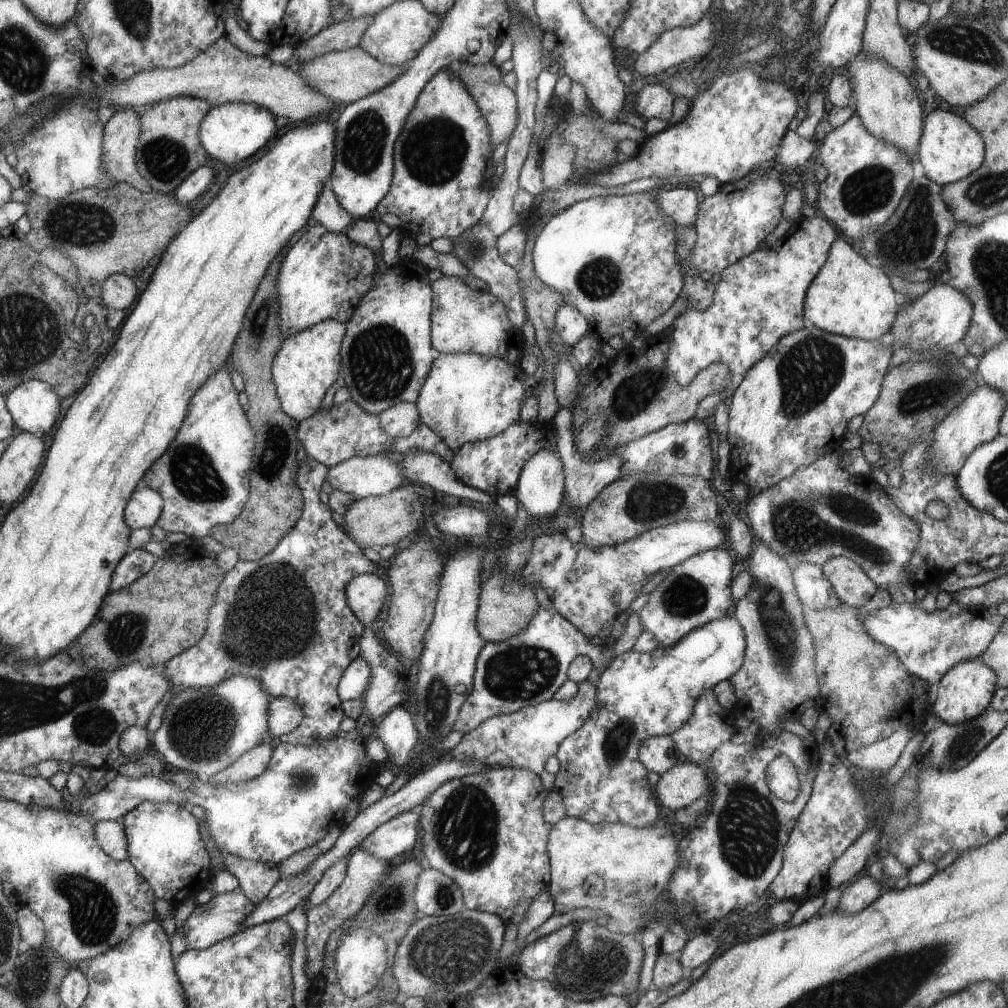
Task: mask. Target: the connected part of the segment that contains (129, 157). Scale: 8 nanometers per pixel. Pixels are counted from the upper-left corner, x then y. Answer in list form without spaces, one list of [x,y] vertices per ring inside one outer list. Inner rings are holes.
[[[116,109],[116,112],[103,125],[103,170],[116,183],[130,184],[140,192],[147,193],[153,190],[147,179],[142,178],[138,167],[138,144],[141,136],[141,116],[139,110]]]

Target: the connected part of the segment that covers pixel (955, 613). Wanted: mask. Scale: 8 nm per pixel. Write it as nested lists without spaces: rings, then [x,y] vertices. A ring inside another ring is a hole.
[[[916,600],[914,604],[905,602],[902,604],[892,603],[881,609],[874,609],[869,613],[861,615],[867,633],[889,646],[900,659],[900,662],[907,668],[907,671],[914,676],[918,676],[934,687],[937,682],[953,667],[962,661],[971,661],[980,658],[981,654],[988,648],[992,639],[1000,632],[1005,617],[1000,613],[990,614],[988,609],[980,607],[980,626],[978,626],[978,636],[976,636],[976,612],[972,607],[964,607],[956,601],[952,601],[945,609],[936,609],[929,613],[922,605],[921,601]]]

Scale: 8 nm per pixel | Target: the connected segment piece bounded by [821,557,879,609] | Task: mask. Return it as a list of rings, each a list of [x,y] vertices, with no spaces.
[[[832,557],[821,569],[841,602],[854,609],[863,607],[879,589],[862,567],[850,558]]]

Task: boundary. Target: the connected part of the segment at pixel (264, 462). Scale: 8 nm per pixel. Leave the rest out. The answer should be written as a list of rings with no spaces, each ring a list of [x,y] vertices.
[[[288,251],[271,262],[250,308],[247,309],[243,330],[229,358],[230,368],[236,370],[243,378],[244,392],[248,397],[247,417],[251,421],[255,434],[255,447],[249,472],[251,495],[239,517],[227,524],[228,526],[216,526],[216,530],[212,530],[212,537],[218,540],[218,534],[220,534],[222,546],[234,548],[239,554],[240,561],[257,561],[270,554],[284,536],[298,524],[306,508],[303,491],[296,482],[299,469],[296,458],[299,446],[297,440],[299,422],[288,418],[288,414],[280,408],[282,403],[275,387],[274,375],[271,373],[284,339],[279,327],[277,278],[286,252]]]

